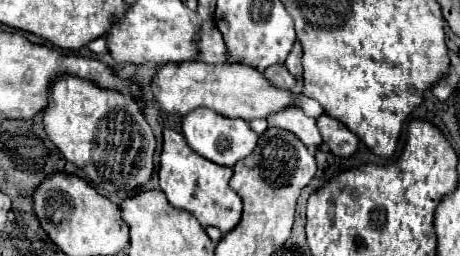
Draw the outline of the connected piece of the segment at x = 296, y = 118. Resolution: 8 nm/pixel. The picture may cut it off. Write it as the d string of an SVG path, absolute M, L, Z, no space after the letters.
M283 107L281 111L267 115L267 121L273 127L293 131L309 149L313 149L321 143L321 135L319 135L319 129L315 125L315 119L307 117L299 107Z

